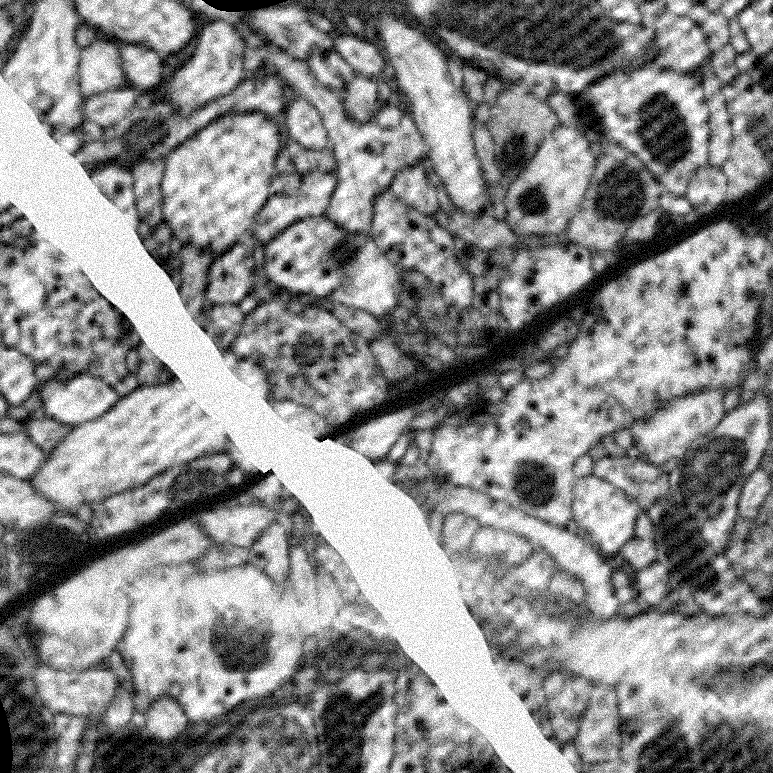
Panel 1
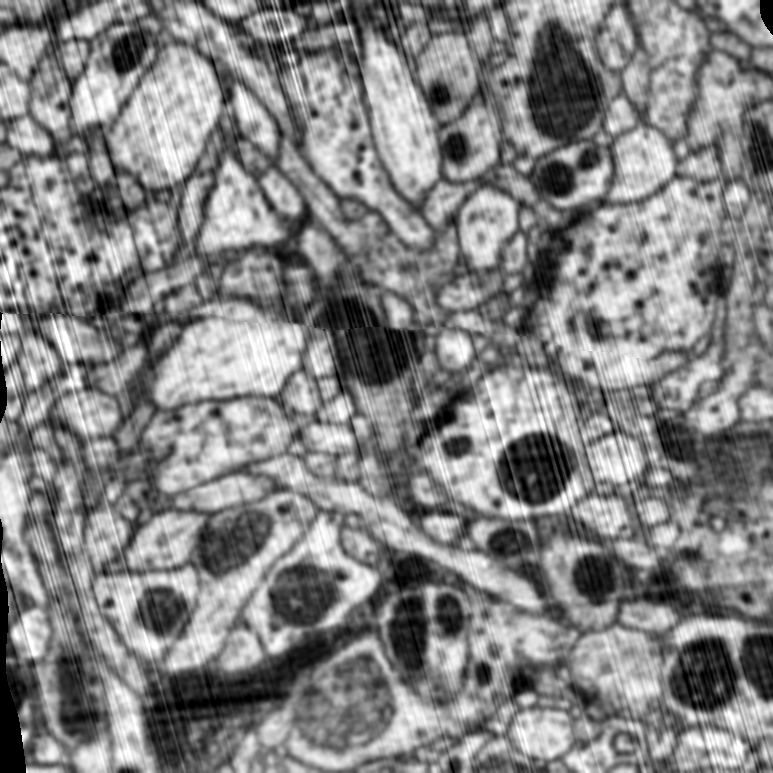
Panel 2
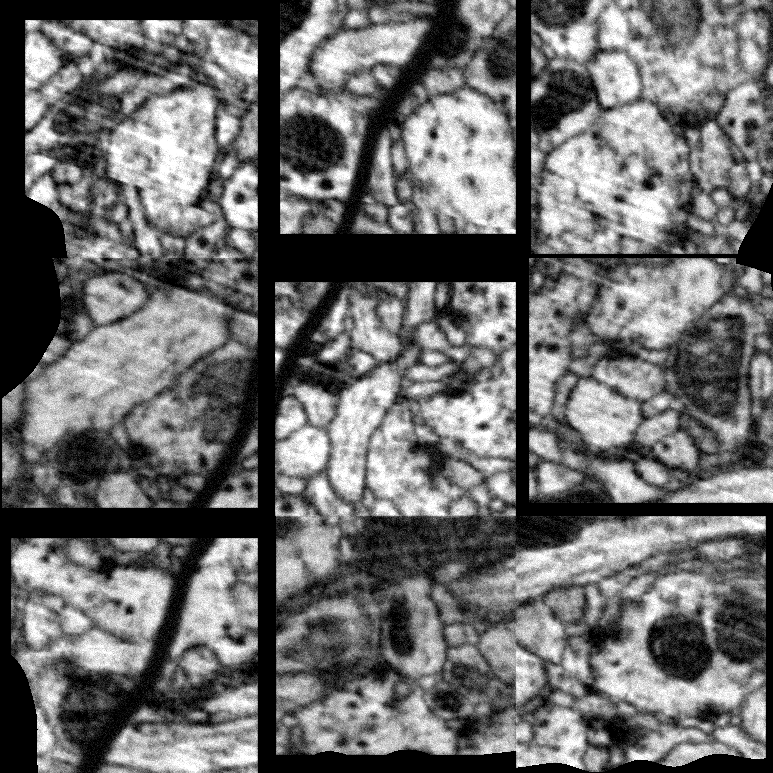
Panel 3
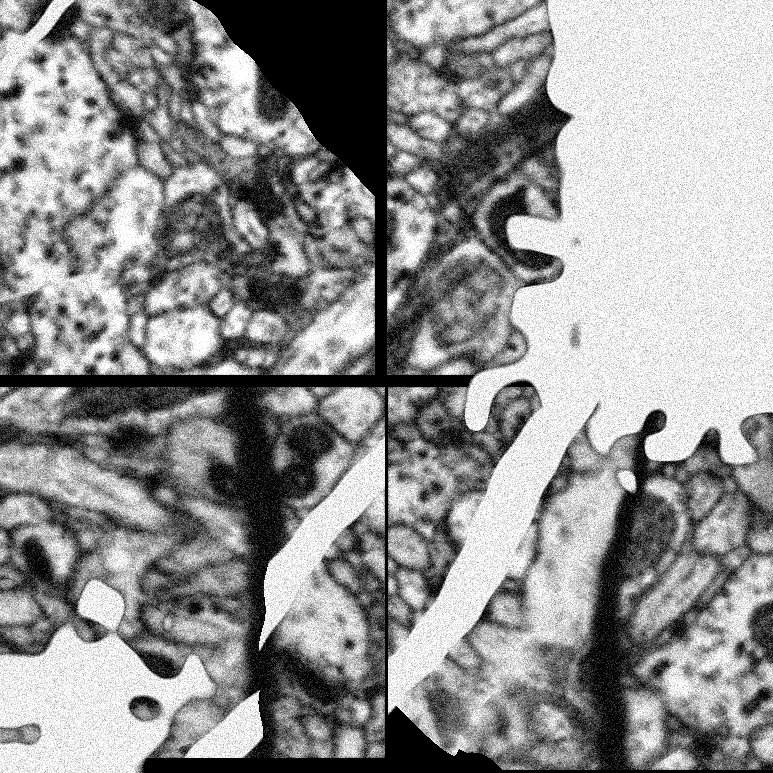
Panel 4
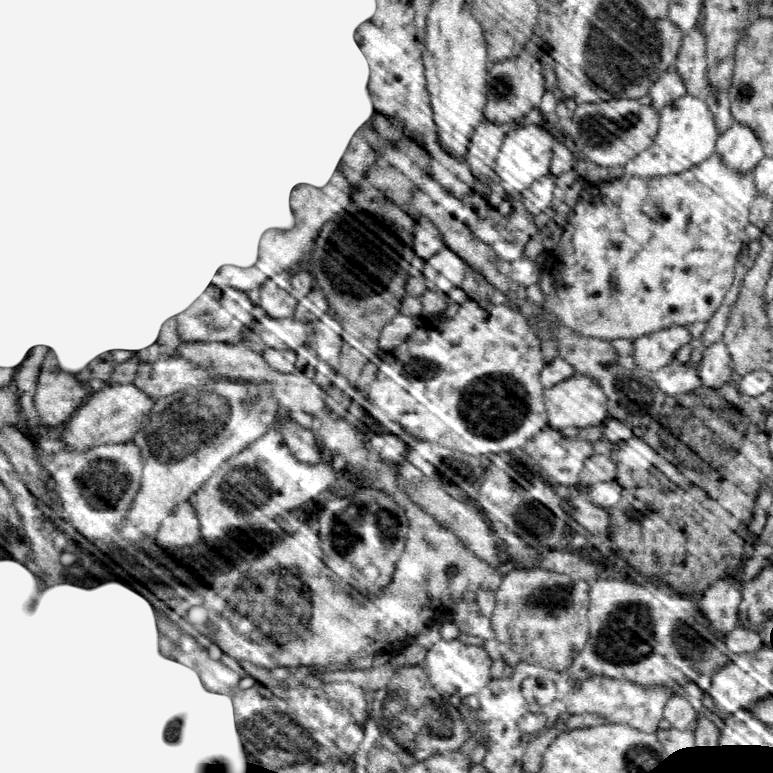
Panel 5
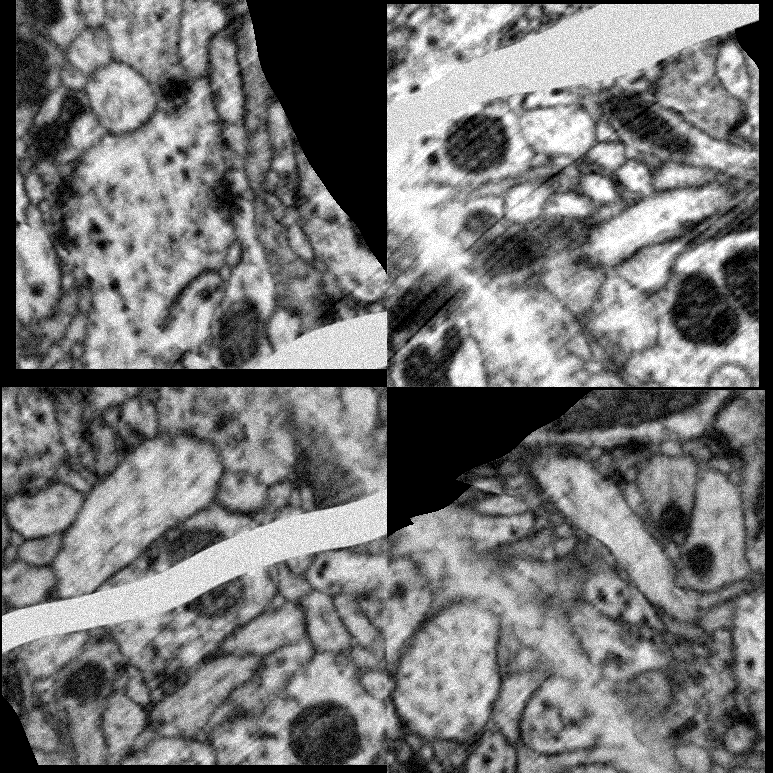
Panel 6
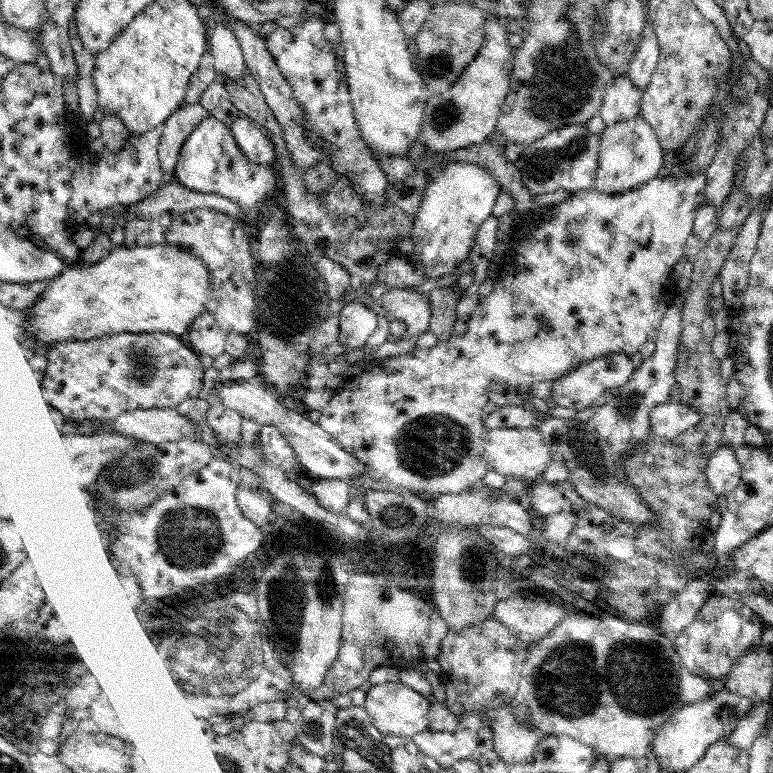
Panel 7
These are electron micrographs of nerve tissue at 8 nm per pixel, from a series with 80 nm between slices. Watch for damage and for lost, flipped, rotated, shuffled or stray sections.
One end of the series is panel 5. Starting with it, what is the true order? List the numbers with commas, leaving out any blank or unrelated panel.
5, 2, 7, 6, 1, 4, 3

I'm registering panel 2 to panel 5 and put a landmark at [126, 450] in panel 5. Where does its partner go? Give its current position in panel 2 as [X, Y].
[177, 572]

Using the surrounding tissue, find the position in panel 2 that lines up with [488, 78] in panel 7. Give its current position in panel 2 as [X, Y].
[490, 106]

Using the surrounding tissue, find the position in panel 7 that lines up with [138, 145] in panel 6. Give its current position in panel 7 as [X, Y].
[619, 206]

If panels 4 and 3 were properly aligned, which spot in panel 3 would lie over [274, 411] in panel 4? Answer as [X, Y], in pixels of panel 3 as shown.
[553, 41]

